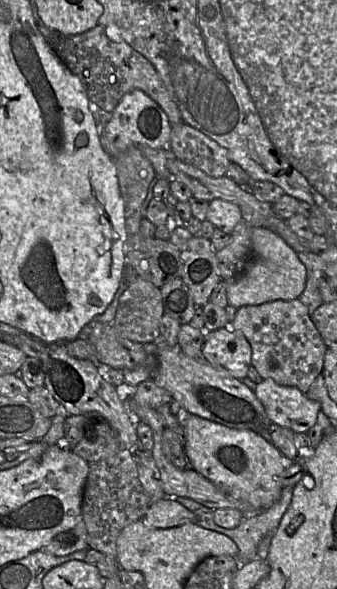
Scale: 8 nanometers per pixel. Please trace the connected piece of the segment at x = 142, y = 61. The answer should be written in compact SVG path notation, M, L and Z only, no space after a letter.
M44 24L37 27L58 59L81 81L91 103L101 110L112 113L124 94L140 90L158 104L172 125L182 123L180 111L154 66L127 43L109 37L109 30L107 35L105 28L96 25L78 35L65 35Z

